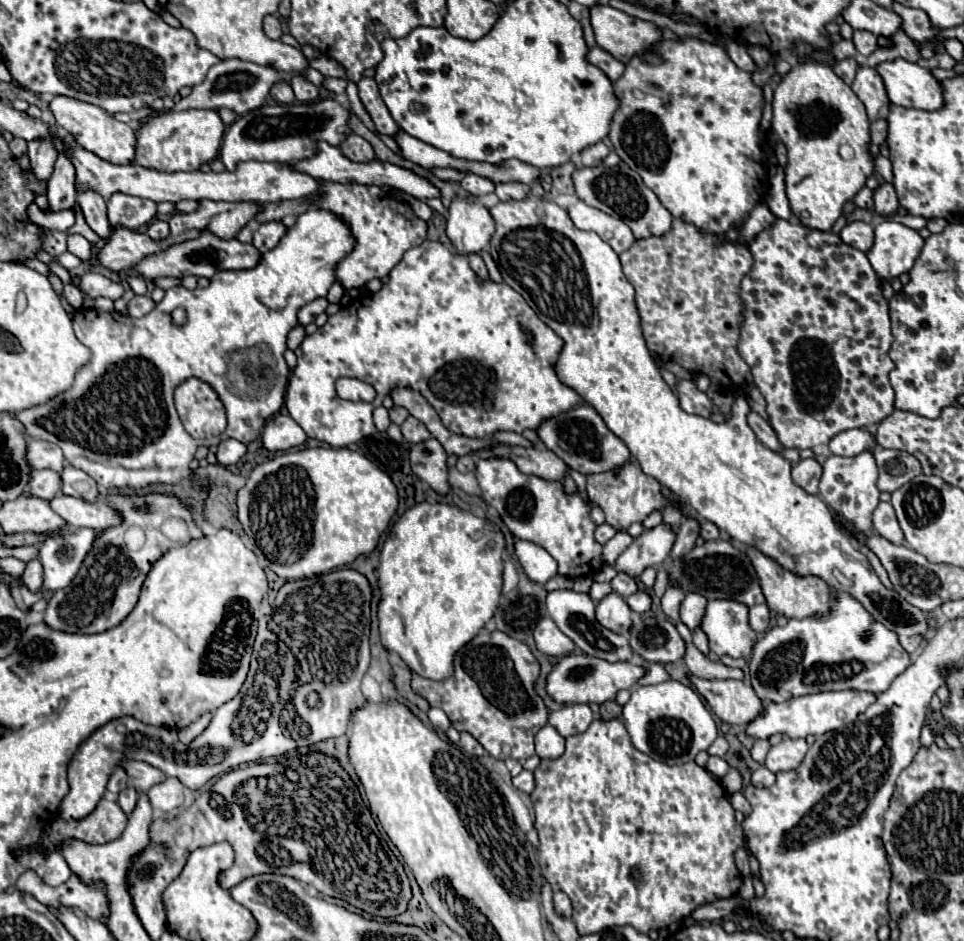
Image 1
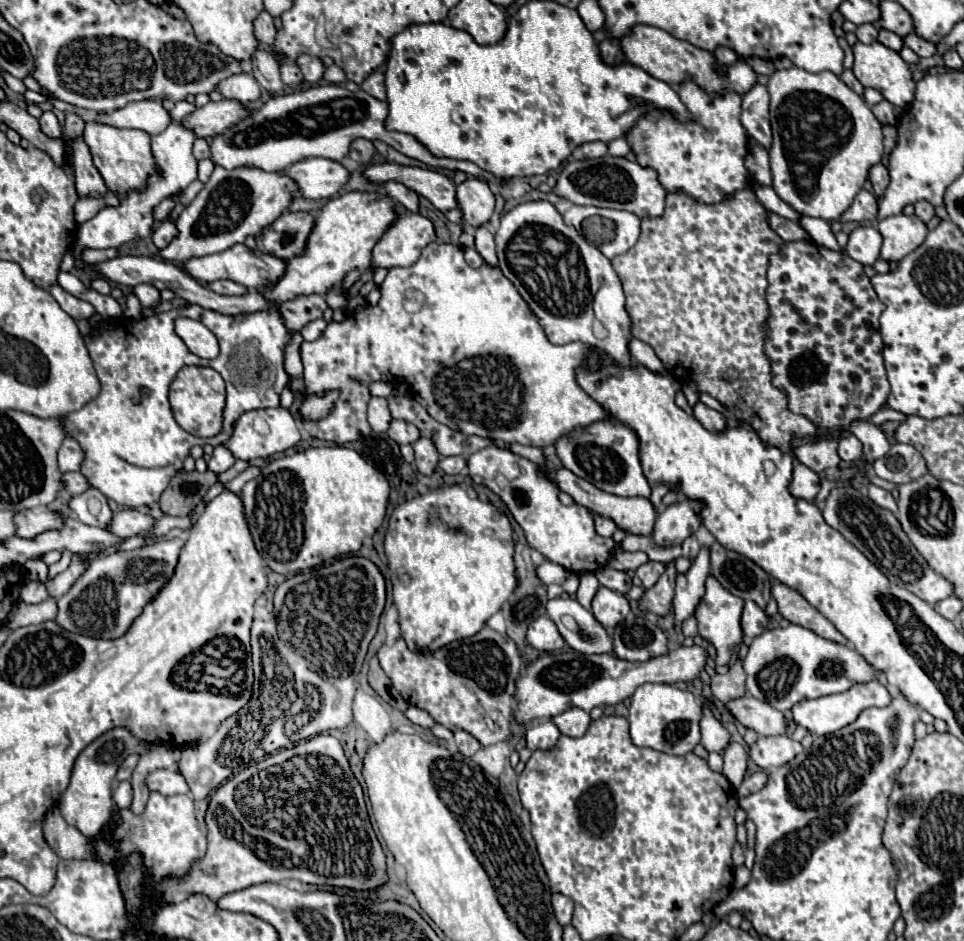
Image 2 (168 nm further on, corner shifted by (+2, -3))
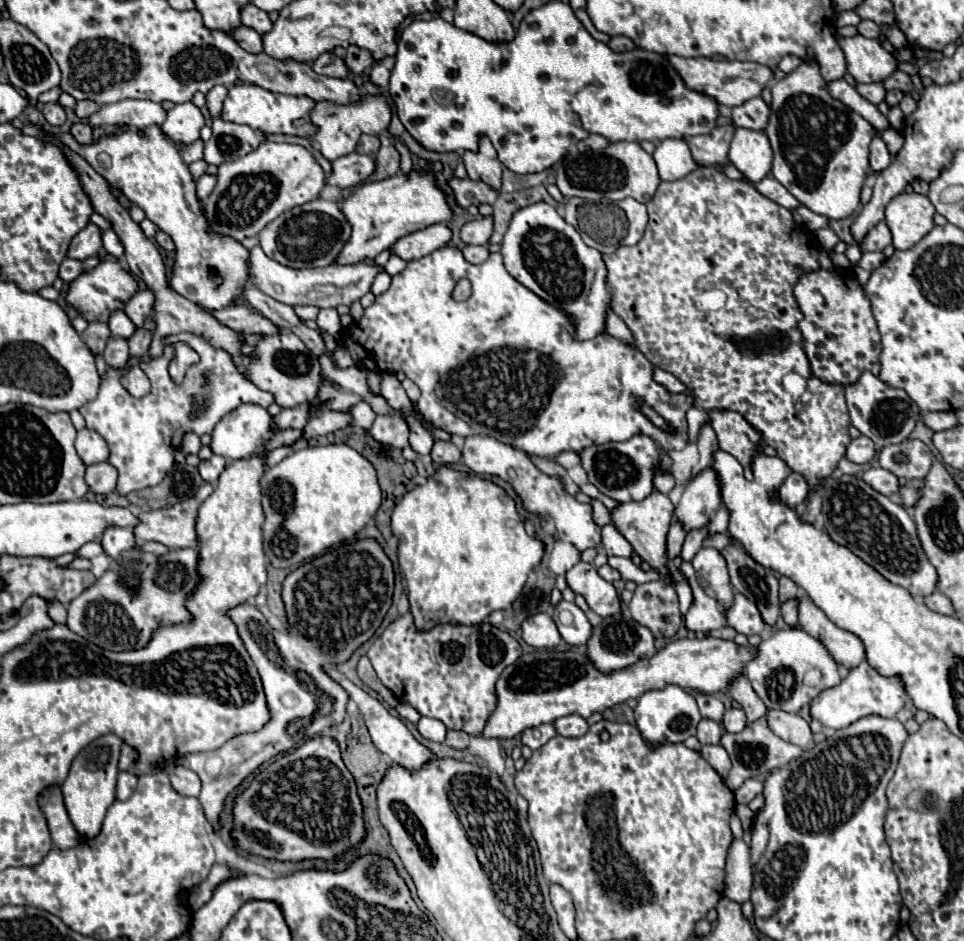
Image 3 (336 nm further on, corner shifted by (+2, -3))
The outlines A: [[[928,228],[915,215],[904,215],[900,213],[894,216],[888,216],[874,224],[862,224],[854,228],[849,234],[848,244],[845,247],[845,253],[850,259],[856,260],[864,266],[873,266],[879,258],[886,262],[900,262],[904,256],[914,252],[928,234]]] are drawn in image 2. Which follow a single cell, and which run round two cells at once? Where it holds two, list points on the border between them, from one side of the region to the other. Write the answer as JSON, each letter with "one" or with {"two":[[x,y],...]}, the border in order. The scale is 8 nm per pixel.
{"A":{"two":[[874,224],[881,236],[879,257]]}}

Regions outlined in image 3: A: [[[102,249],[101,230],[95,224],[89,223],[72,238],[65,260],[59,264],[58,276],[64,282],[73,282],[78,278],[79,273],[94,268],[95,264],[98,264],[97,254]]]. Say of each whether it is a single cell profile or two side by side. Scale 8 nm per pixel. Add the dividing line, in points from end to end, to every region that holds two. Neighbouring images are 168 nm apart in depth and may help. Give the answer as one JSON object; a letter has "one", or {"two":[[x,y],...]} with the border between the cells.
{"A":{"two":[[96,256],[94,255],[82,260],[66,257]]}}

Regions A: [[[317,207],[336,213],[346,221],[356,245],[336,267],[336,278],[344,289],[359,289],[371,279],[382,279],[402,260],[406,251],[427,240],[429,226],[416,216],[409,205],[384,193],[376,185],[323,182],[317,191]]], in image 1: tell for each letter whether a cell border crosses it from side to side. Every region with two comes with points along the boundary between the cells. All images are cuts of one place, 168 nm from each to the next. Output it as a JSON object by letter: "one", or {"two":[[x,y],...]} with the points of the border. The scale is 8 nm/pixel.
{"A":"one"}

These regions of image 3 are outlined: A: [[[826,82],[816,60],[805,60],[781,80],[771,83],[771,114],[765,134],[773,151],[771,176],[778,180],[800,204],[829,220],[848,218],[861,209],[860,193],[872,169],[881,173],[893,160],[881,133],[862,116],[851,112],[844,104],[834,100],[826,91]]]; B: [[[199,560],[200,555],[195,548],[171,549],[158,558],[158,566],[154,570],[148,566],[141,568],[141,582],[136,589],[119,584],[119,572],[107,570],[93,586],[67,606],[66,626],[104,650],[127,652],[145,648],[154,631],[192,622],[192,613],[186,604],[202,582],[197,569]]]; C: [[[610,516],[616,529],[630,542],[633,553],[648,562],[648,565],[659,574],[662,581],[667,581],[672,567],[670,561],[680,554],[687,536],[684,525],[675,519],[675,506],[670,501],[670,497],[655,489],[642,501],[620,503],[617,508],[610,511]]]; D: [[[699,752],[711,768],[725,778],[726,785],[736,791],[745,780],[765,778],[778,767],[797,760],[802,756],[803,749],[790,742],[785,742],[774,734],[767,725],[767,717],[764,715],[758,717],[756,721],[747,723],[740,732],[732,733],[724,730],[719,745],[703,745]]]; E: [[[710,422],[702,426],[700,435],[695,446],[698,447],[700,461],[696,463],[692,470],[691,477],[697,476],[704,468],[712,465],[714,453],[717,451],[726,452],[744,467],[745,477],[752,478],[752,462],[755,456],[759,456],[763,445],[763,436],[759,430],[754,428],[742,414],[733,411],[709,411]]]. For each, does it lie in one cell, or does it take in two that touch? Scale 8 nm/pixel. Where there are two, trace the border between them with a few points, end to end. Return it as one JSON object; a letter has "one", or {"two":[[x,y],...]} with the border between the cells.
{"A":{"two":[[876,132],[870,138],[868,146],[868,163],[871,168]]},"B":"one","C":{"two":[[674,518],[666,534],[666,557],[669,561]]},"D":{"two":[[719,745],[725,749],[731,763],[725,779]]},"E":{"two":[[710,422],[716,435],[719,450]]}}

